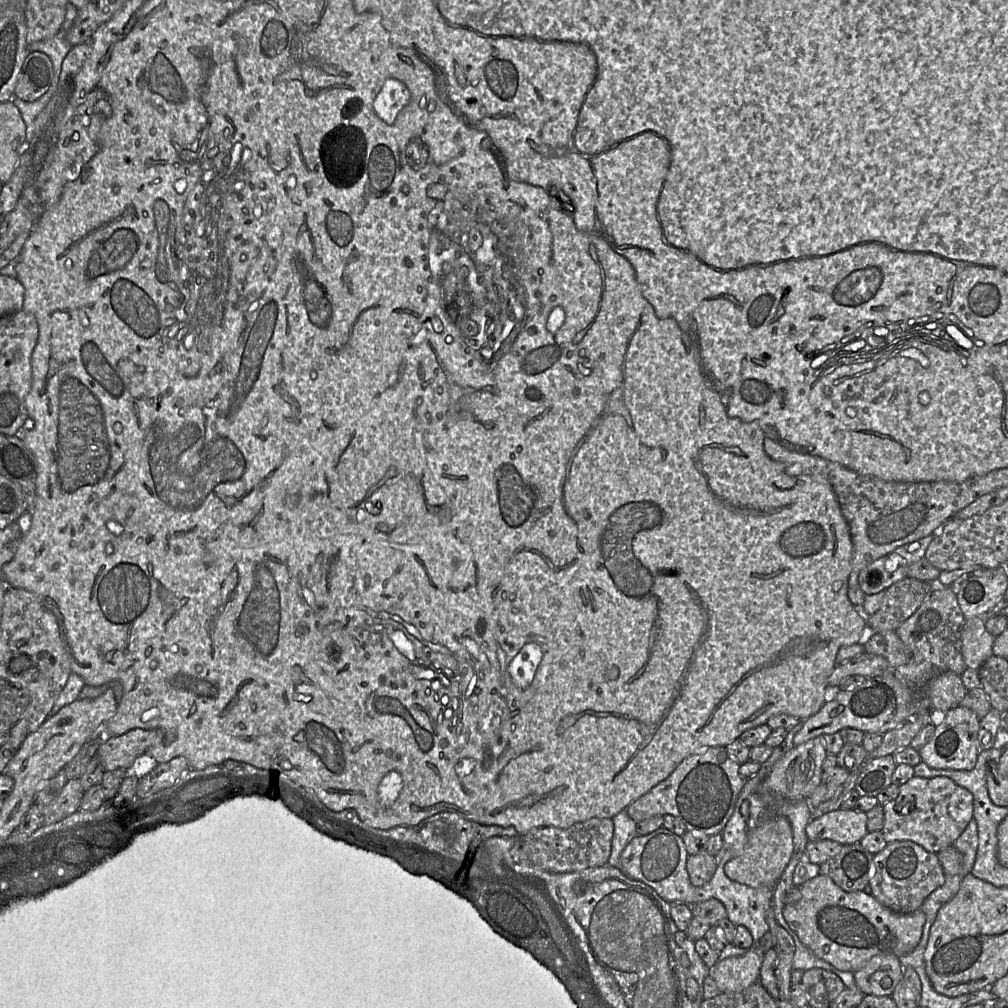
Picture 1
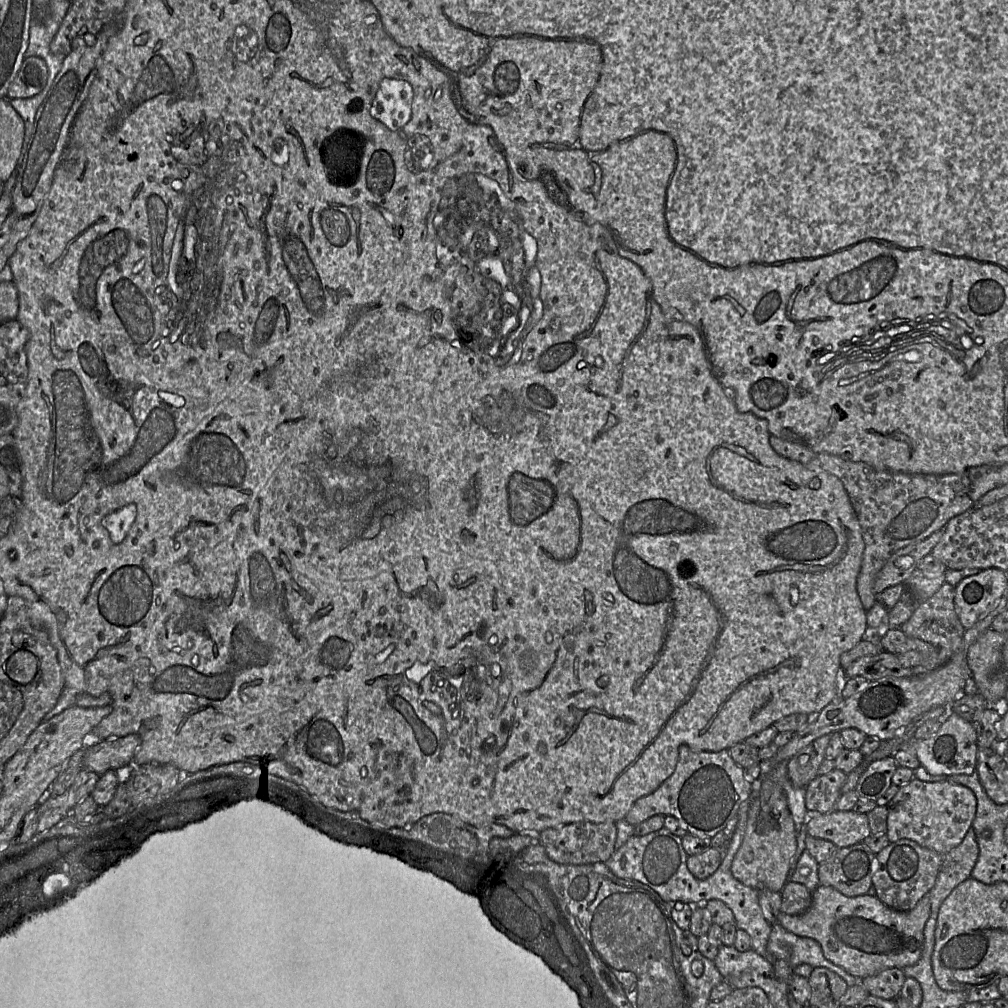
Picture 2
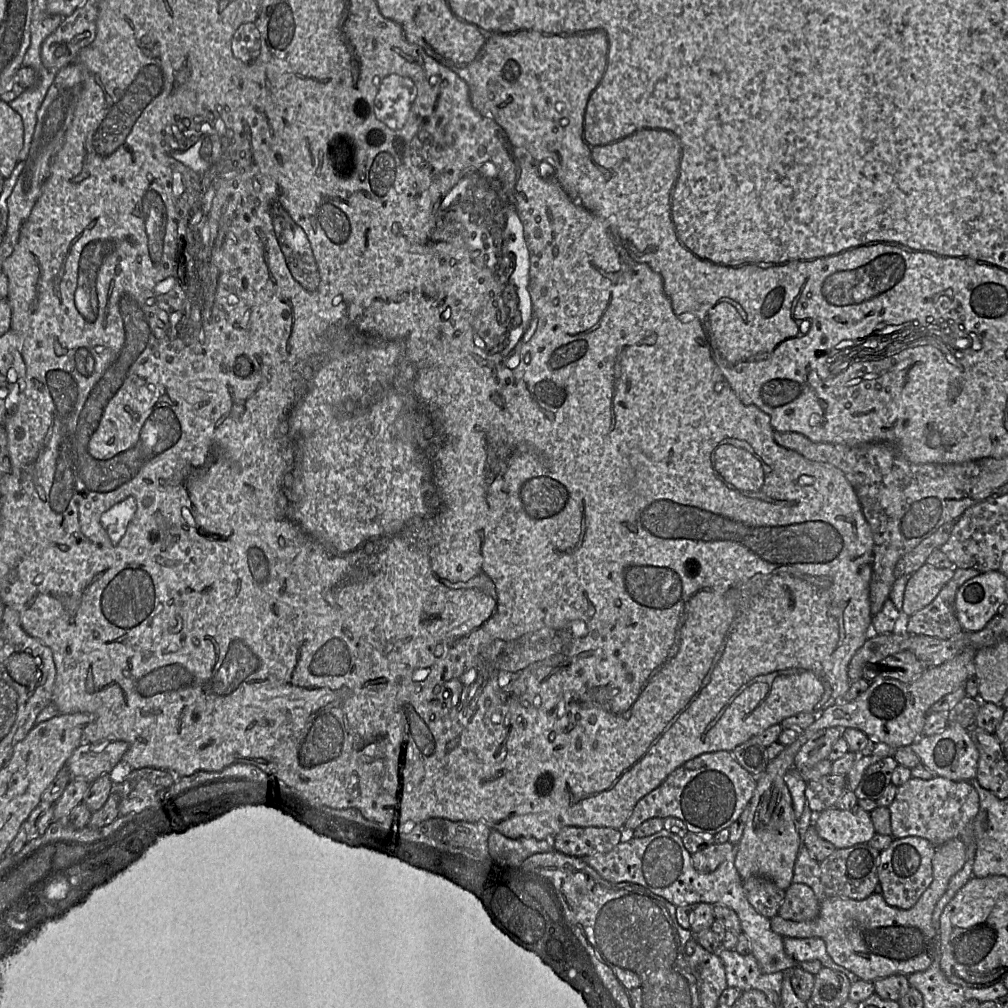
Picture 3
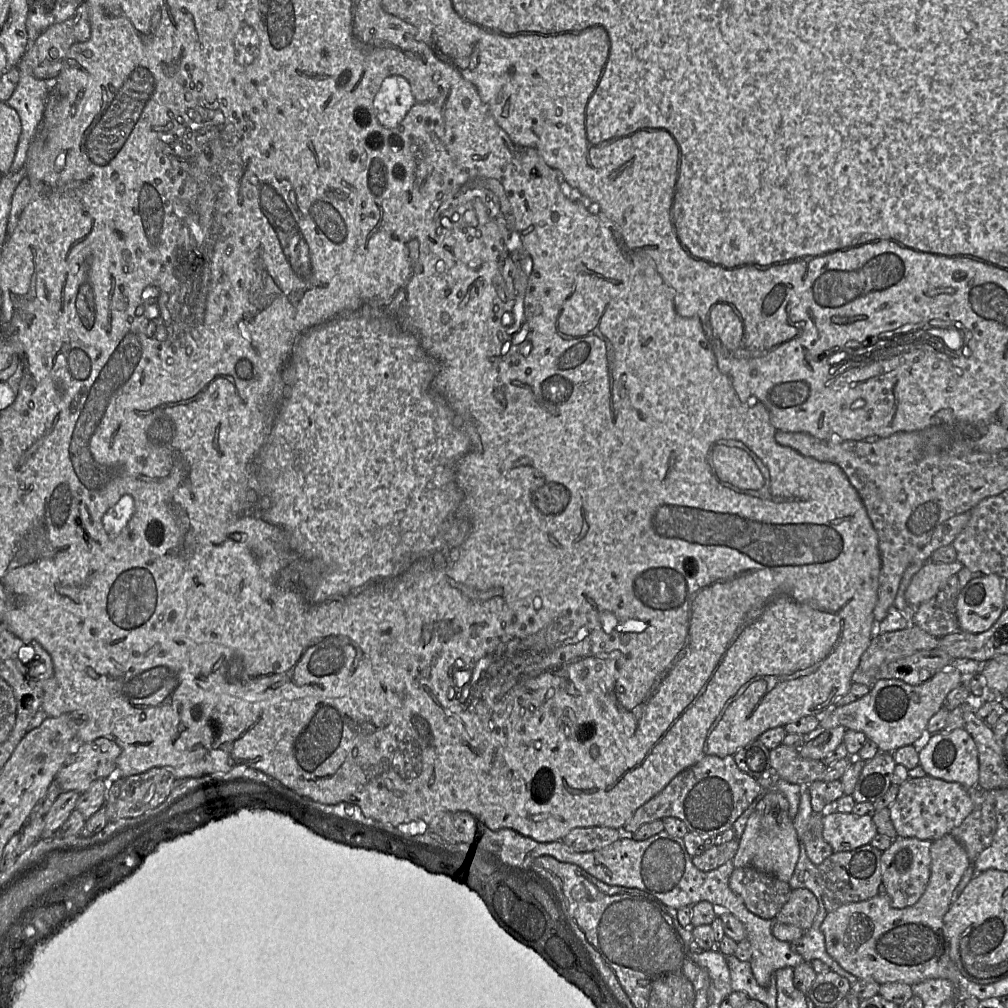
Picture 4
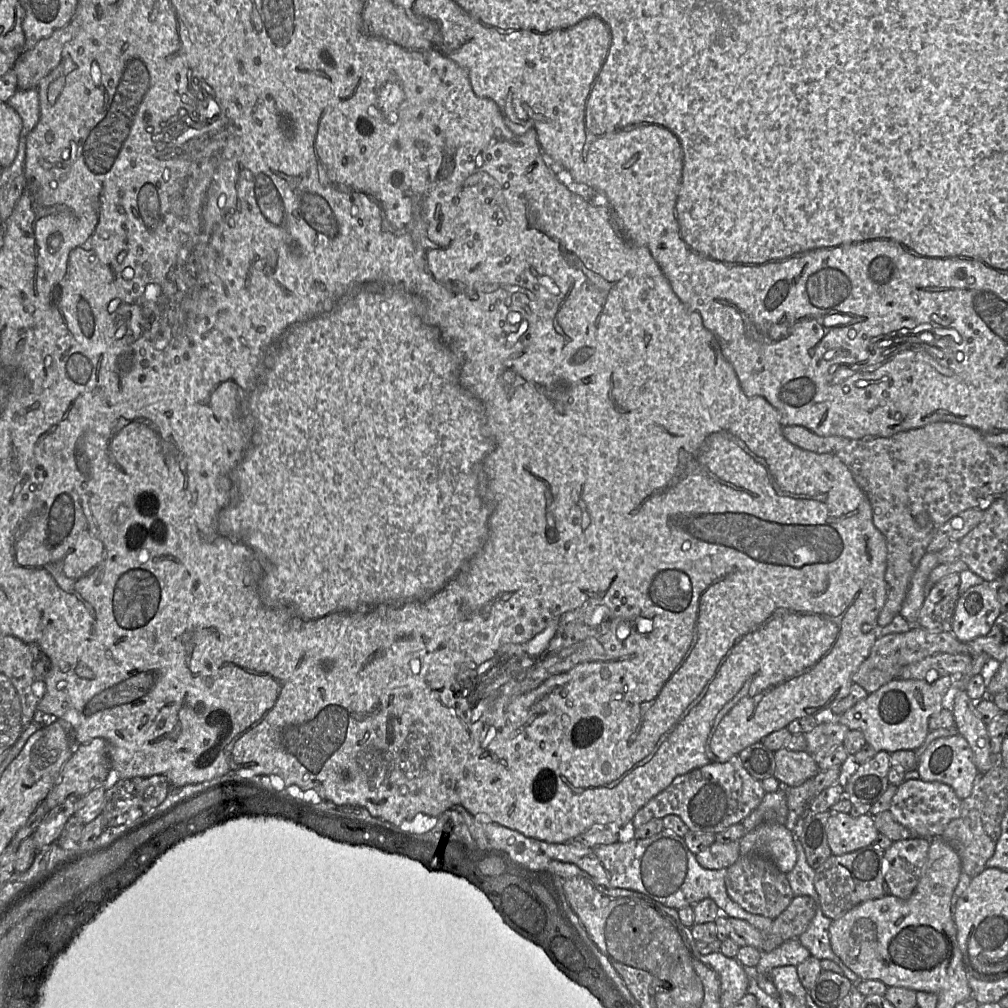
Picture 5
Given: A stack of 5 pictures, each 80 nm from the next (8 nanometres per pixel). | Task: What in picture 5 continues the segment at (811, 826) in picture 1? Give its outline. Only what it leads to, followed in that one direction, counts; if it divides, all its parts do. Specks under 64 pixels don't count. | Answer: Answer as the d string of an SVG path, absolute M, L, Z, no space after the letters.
M832 813L828 819L827 841L833 855L842 855L873 844L879 832L870 814L853 817Z

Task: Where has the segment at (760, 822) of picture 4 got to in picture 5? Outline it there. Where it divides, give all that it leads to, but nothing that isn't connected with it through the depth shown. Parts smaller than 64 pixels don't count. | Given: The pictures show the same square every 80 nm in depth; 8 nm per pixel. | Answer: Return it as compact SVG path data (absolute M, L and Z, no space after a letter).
M762 822L739 842L740 856L758 854L770 859L784 874L789 873L797 862L793 832L777 822Z

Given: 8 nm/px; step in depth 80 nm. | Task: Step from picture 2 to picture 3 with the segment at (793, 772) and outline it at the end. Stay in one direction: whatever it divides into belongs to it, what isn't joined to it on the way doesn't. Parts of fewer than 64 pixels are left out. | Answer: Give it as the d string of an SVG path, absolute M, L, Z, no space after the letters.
M832 727L822 729L811 736L800 748L794 758L794 767L797 770L809 768L818 762L828 759L834 743L842 736L846 728Z

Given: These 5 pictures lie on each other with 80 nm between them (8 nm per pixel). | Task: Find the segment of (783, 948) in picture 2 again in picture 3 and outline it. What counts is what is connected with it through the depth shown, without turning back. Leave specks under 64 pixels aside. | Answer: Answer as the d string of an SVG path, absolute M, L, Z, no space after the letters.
M818 937L811 938L783 938L784 949L787 955L797 963L818 960L823 967L844 974L851 984L860 980L854 973L836 964L828 955L825 942Z

